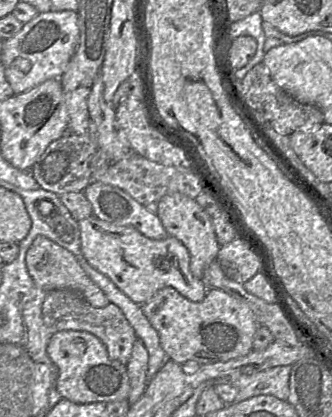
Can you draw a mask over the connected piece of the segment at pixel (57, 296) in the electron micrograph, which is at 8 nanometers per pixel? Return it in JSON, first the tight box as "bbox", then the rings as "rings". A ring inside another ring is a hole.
{"bbox":[42,289,137,365],"rings":[[[59,289],[47,292],[42,306],[42,316],[50,334],[67,330],[89,332],[102,341],[110,359],[127,365],[137,338],[118,306],[109,303],[105,307],[96,308],[91,306],[79,293]]]}

